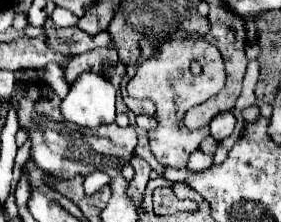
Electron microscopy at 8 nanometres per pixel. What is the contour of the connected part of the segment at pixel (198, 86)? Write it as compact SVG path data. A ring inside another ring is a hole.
M181 39L181 41L167 41L161 45L161 49L151 55L147 61L143 61L137 69L137 75L129 81L127 89L129 95L133 97L149 97L155 107L155 119L157 119L157 129L149 131L149 147L155 159L165 165L165 167L185 167L187 159L193 151L199 149L199 143L209 135L209 129L197 129L189 131L183 125L183 115L187 109L201 105L207 101L211 95L219 93L225 85L225 69L223 69L223 59L221 53L215 49L215 45L203 41L203 39ZM191 63L201 65L201 75L191 73Z

